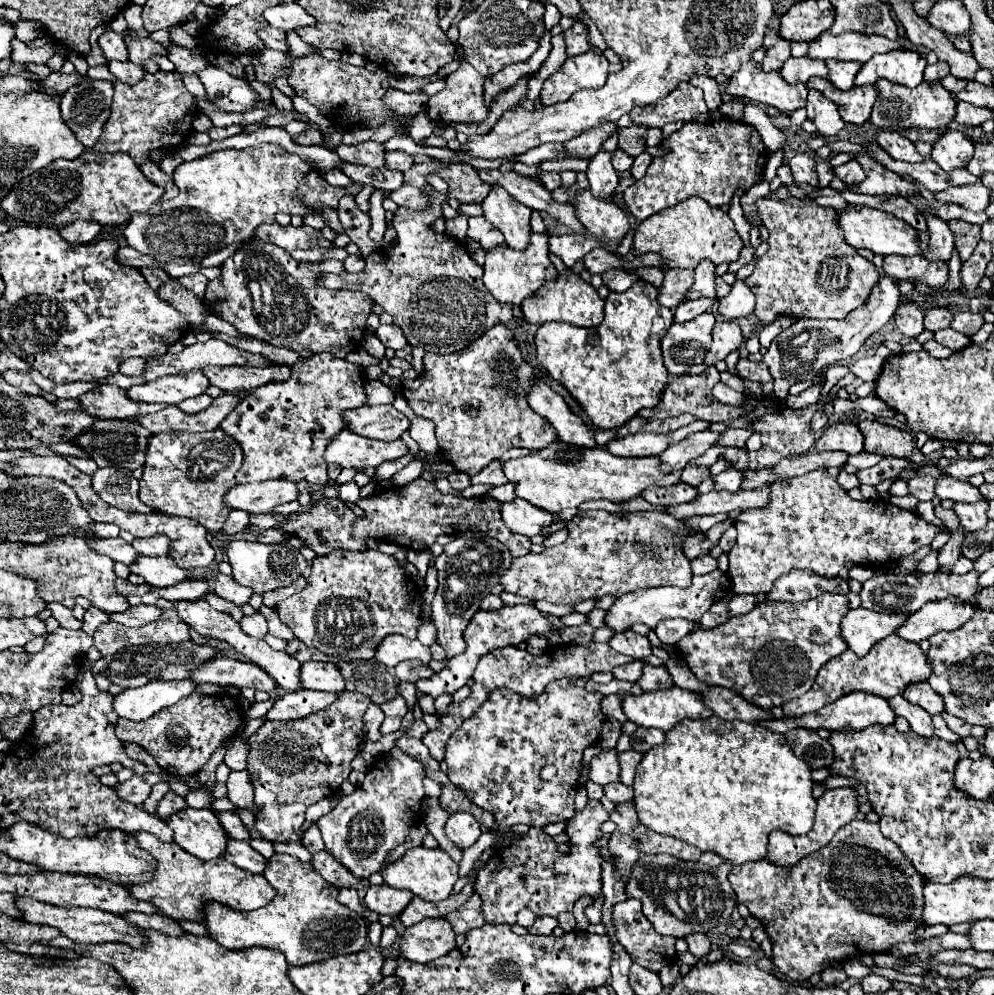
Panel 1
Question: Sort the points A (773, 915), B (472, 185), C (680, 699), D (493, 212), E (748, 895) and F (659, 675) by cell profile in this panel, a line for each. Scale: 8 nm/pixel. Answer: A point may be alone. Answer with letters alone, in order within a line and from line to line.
A E
B
C
D
F

